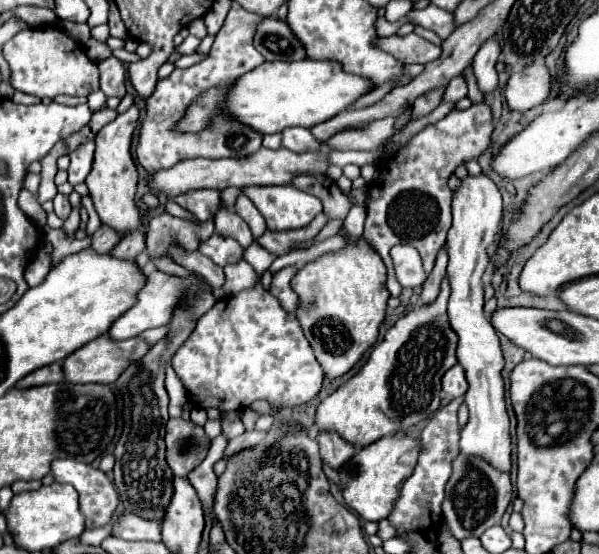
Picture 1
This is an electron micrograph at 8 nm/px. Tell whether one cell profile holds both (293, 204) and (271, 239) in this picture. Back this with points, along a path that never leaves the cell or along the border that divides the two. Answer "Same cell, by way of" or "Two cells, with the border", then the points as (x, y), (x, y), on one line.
Two cells, with the border (267, 229), (279, 231), (302, 229), (306, 226), (309, 226), (310, 222), (312, 222), (312, 220), (314, 220), (314, 218), (318, 214), (323, 213)

